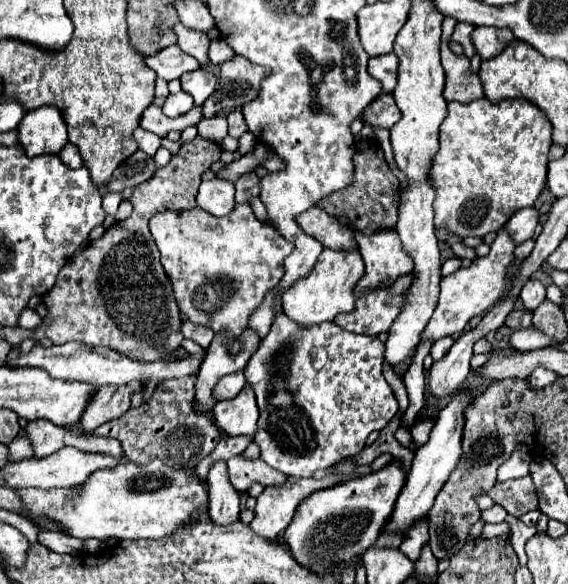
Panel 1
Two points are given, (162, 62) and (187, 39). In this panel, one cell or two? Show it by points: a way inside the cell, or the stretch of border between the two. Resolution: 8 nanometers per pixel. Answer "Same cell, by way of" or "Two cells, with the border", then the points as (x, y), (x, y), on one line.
Two cells, with the border (177, 45), (186, 54), (189, 54), (192, 58), (195, 58), (200, 63), (201, 67)

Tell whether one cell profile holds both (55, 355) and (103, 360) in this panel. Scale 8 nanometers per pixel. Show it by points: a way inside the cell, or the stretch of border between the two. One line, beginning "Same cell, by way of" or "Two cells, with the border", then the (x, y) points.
Same cell, by way of (78, 365)

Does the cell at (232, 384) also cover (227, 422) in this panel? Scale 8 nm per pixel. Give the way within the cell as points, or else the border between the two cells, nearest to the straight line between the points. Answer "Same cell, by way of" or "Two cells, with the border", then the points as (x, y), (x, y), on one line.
Two cells, with the border (217, 401), (231, 400), (232, 398), (235, 398), (239, 393), (241, 393), (242, 388), (247, 383)

